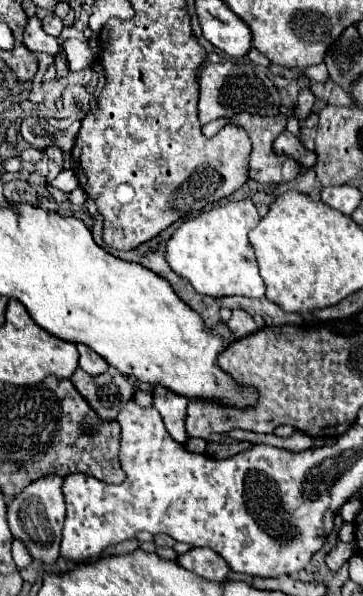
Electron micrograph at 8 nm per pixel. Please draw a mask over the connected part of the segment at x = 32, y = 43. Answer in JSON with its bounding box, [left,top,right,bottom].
[22,16,62,58]

